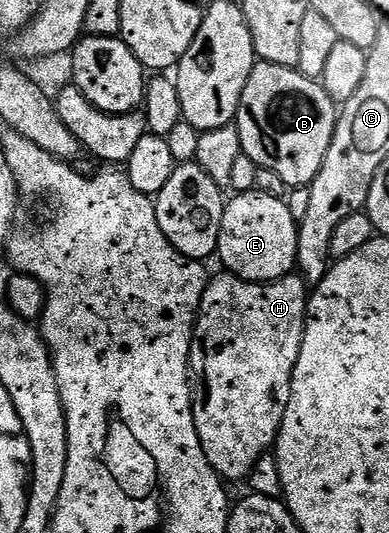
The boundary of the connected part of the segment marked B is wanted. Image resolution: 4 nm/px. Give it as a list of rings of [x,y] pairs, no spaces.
[[[258,60],[243,87],[235,124],[241,140],[241,152],[250,157],[258,169],[279,175],[282,186],[312,185],[327,147],[335,135],[339,116],[338,106],[327,95],[320,80],[275,63]]]

